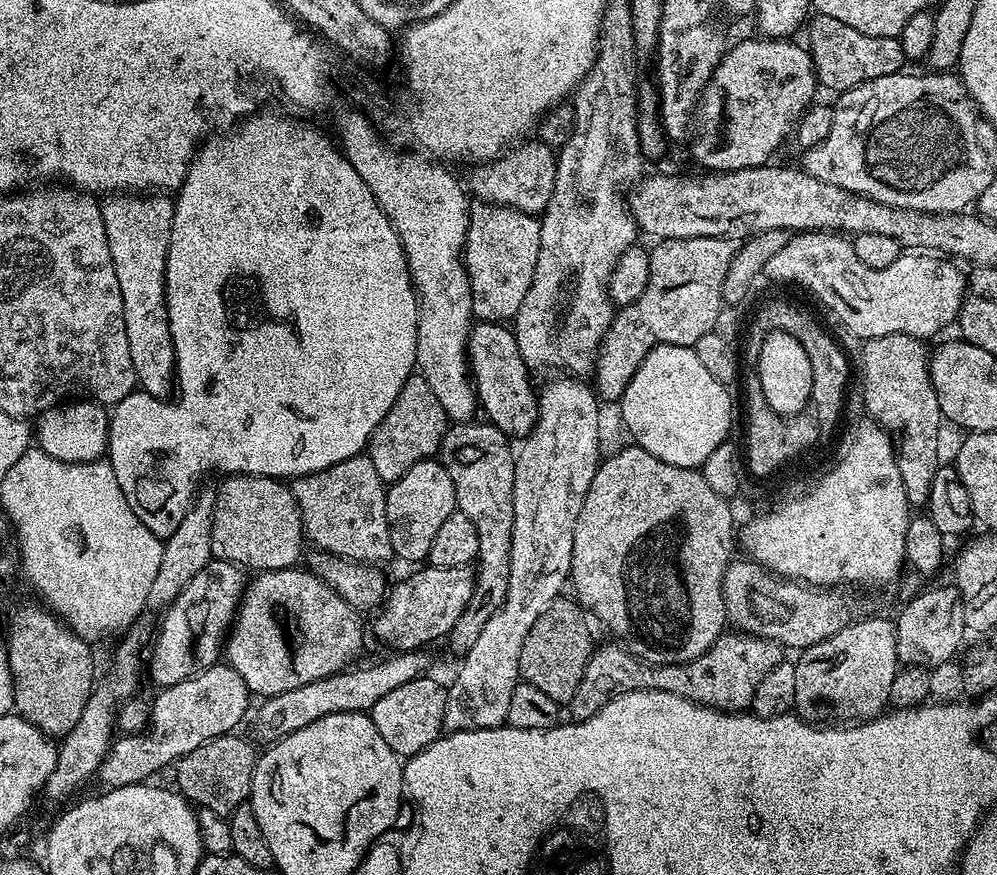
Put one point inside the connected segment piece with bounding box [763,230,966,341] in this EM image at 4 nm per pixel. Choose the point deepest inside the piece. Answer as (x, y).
(918, 294)

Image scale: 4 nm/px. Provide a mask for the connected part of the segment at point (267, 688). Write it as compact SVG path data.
M293 566L259 573L255 577L257 580L245 587L244 597L236 609L236 618L226 637L226 663L235 670L238 678L242 678L253 697L286 694L286 690L298 690L298 686L306 686L306 682L318 682L318 678L326 678L331 672L342 672L364 648L366 624L360 621L361 613L311 570L301 568Z

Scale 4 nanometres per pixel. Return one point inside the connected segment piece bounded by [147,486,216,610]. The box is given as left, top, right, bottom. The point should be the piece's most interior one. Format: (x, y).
(188, 550)

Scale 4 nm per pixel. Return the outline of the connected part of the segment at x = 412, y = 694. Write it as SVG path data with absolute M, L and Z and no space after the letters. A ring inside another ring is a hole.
M425 674L406 682L406 686L390 690L390 694L383 696L379 702L374 702L370 715L374 726L378 726L378 734L382 734L386 741L386 746L390 746L390 750L394 750L397 756L407 758L440 739L445 731L447 697L445 685L440 685L432 674Z

